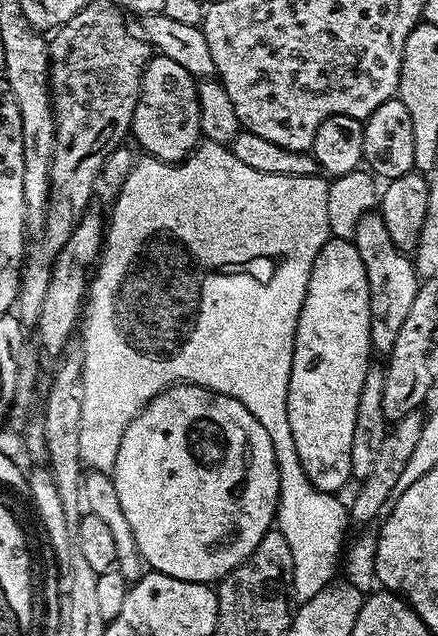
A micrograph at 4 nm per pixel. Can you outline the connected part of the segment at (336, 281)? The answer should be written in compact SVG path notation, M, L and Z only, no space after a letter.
M330 239L318 251L308 280L308 294L302 303L302 311L294 339L292 370L288 384L288 414L290 431L294 431L294 447L298 447L298 459L310 475L310 483L318 491L339 494L347 481L353 480L351 471L351 444L358 399L362 392L370 366L368 356L373 356L370 339L370 287L366 279L366 267L351 240Z

